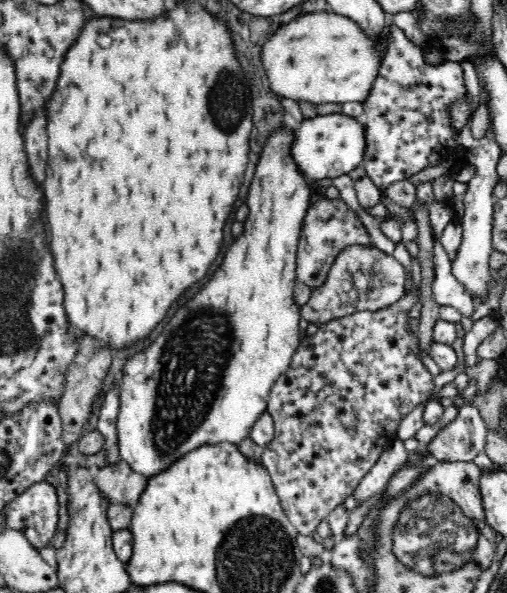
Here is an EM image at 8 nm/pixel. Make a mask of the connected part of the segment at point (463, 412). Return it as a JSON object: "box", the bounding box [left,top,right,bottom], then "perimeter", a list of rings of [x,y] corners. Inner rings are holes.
{"box":[421,406,487,461],"perimeter":[[[473,406],[460,408],[458,416],[421,451],[431,455],[432,460],[472,461],[477,454],[485,452],[487,428],[477,409]]]}

